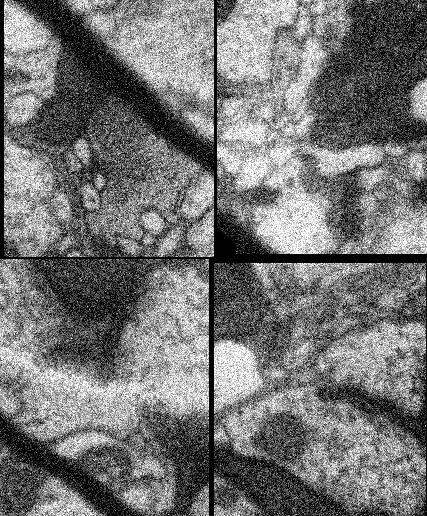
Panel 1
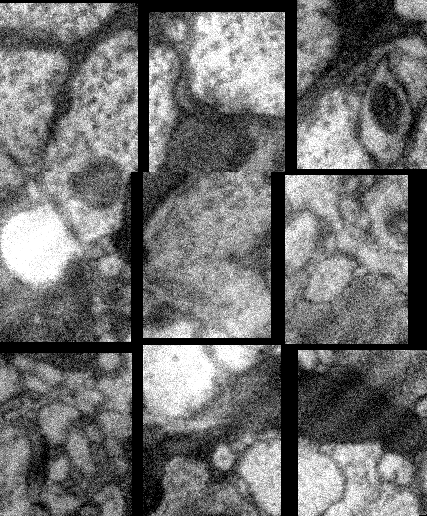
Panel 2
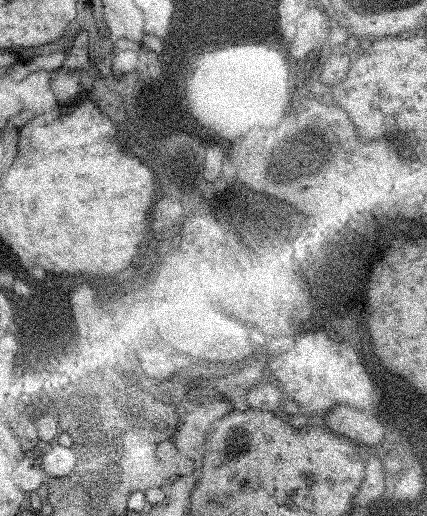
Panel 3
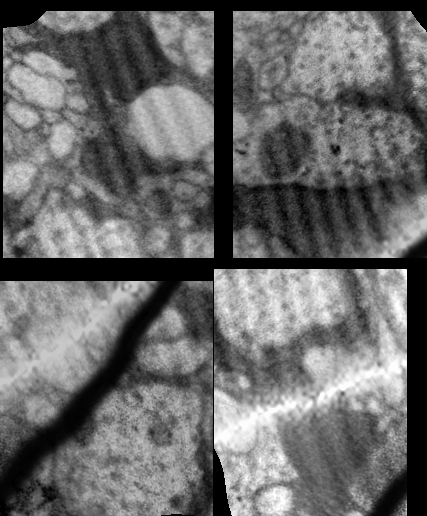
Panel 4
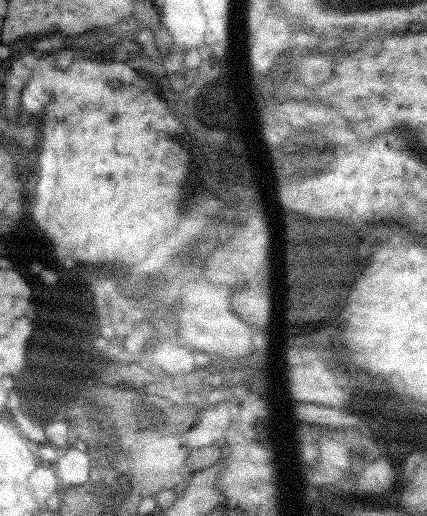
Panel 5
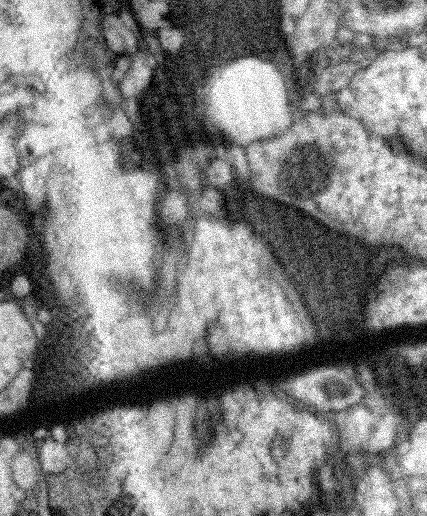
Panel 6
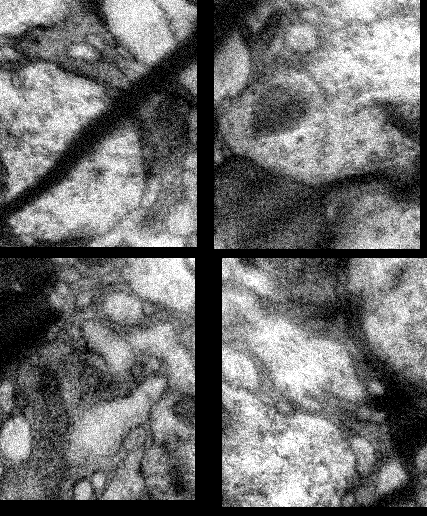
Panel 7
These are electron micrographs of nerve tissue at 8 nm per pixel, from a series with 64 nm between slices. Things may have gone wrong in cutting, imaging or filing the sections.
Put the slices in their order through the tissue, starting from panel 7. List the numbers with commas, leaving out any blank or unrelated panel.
7, 5, 3, 4, 6, 2, 1

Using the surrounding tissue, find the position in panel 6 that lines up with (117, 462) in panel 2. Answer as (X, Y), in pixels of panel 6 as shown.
(42, 178)

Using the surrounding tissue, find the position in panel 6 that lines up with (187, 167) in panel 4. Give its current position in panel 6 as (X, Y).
(237, 148)

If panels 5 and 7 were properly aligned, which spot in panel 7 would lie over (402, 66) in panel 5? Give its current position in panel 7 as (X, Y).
(387, 49)

